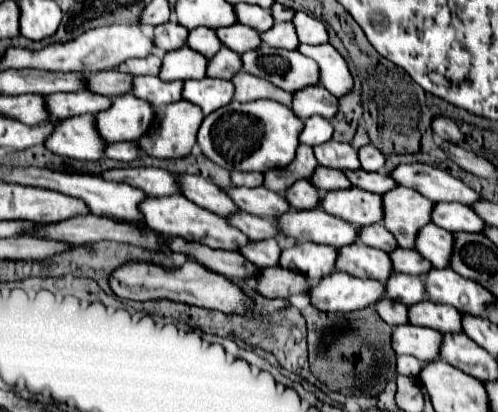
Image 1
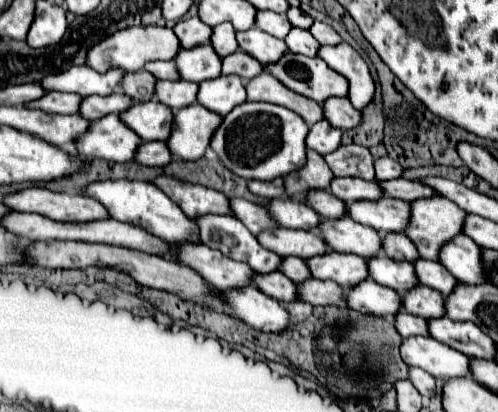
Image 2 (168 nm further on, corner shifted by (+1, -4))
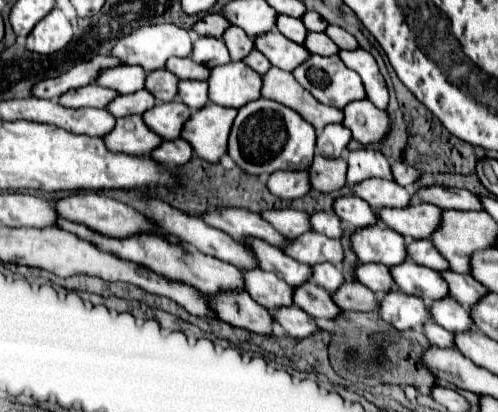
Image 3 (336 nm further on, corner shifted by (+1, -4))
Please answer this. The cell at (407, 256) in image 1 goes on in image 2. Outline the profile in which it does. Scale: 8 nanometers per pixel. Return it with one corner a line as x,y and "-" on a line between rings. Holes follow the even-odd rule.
416,260
414,268
424,286
430,286
430,288
442,292
444,296
450,296
450,292
454,290
454,284
458,284
458,280
440,262

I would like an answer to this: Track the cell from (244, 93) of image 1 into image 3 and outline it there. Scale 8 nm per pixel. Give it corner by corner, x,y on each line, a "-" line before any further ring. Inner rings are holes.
270,68
262,76
260,96
282,102
284,106
296,110
316,128
316,132
320,132
326,124
342,122
342,110
314,100
314,96
310,96
310,92
306,92
290,72
278,68

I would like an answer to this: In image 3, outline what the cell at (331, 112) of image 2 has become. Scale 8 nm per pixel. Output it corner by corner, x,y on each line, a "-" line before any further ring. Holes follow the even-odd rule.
354,100
344,108
344,122
342,122
354,136
354,140
362,144
380,142
390,126
388,114
384,110
374,108
368,100

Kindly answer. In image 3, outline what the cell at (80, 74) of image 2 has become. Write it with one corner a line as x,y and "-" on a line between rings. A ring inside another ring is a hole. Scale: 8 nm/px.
122,64
122,66
100,70
100,74
94,78
94,84
102,88
112,88
120,94
132,94
144,88
144,78
146,78
146,72
142,68

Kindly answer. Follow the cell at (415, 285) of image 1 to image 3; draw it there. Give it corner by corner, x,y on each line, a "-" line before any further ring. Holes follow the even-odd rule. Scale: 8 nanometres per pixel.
444,296
430,304
430,318
448,332
470,330
470,312
464,310
454,298

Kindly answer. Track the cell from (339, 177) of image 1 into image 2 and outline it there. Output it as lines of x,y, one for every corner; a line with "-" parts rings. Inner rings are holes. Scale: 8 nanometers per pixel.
334,178
332,180
332,192
344,202
358,202
358,200
380,200
384,198
382,188
378,188
378,182
366,182
358,178

